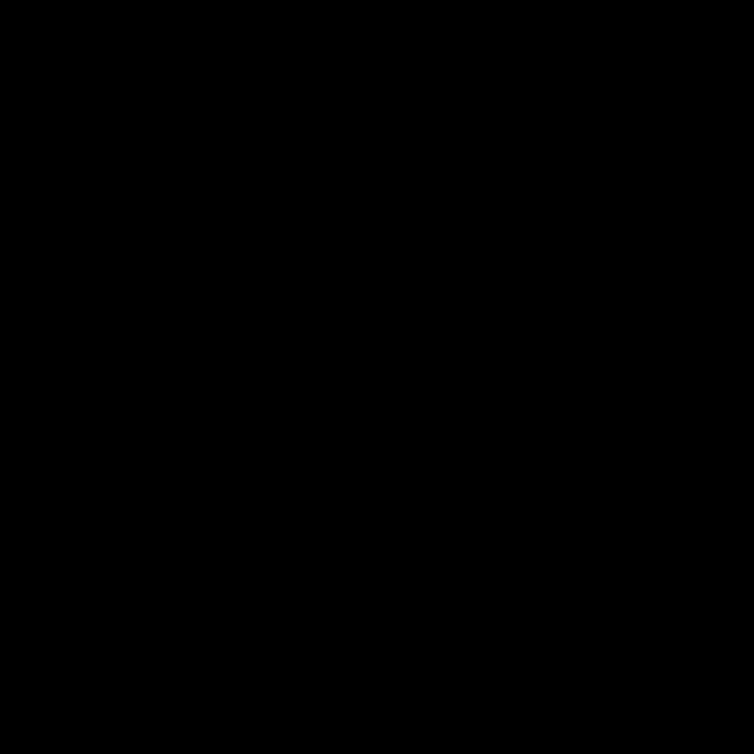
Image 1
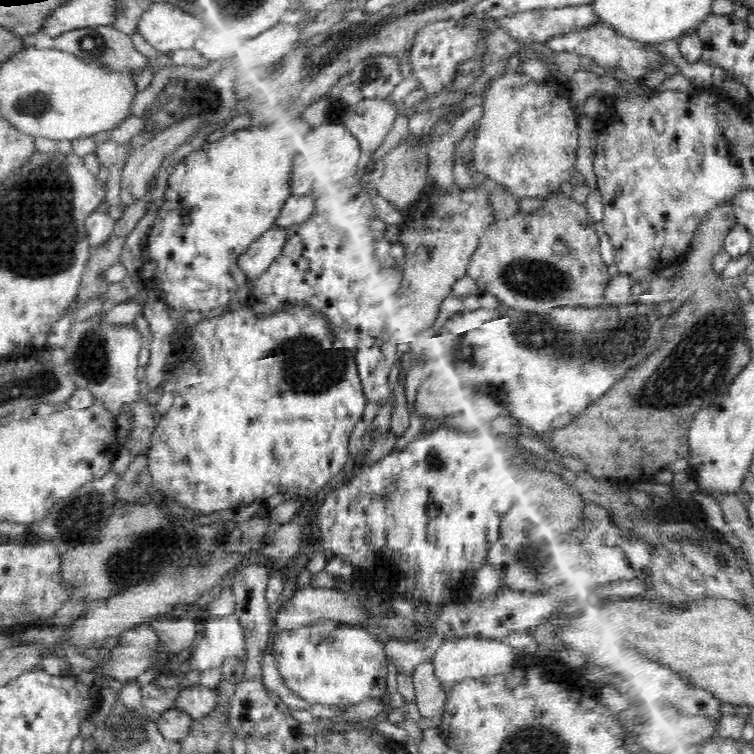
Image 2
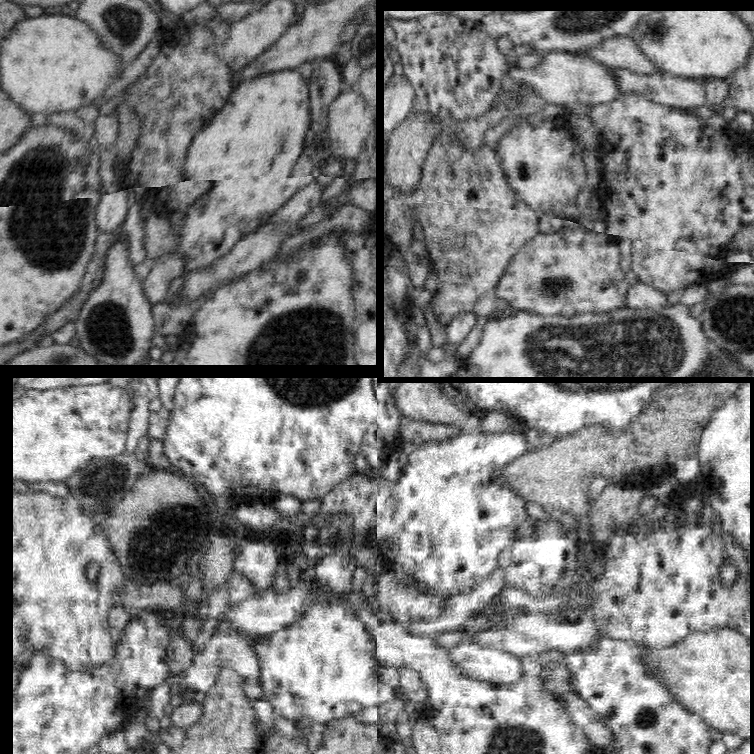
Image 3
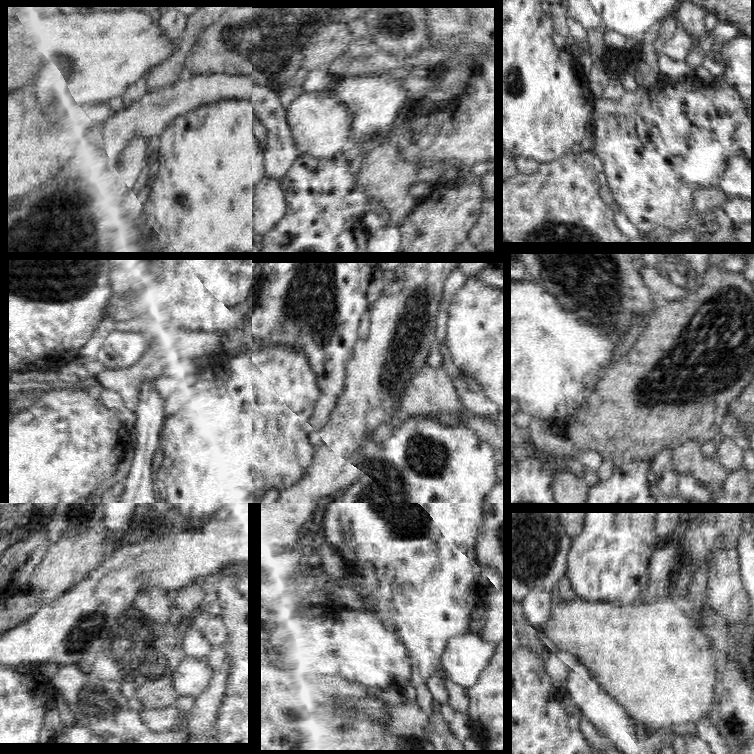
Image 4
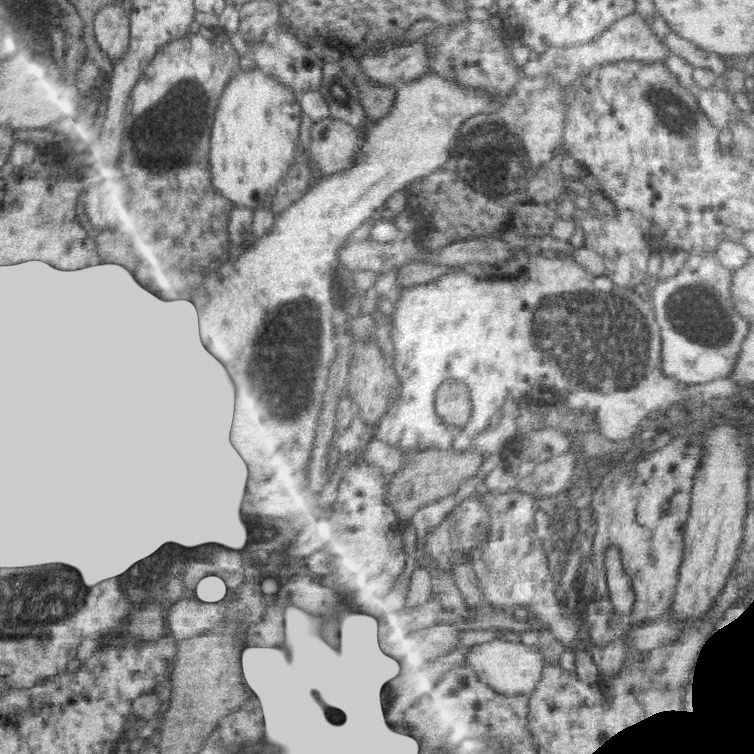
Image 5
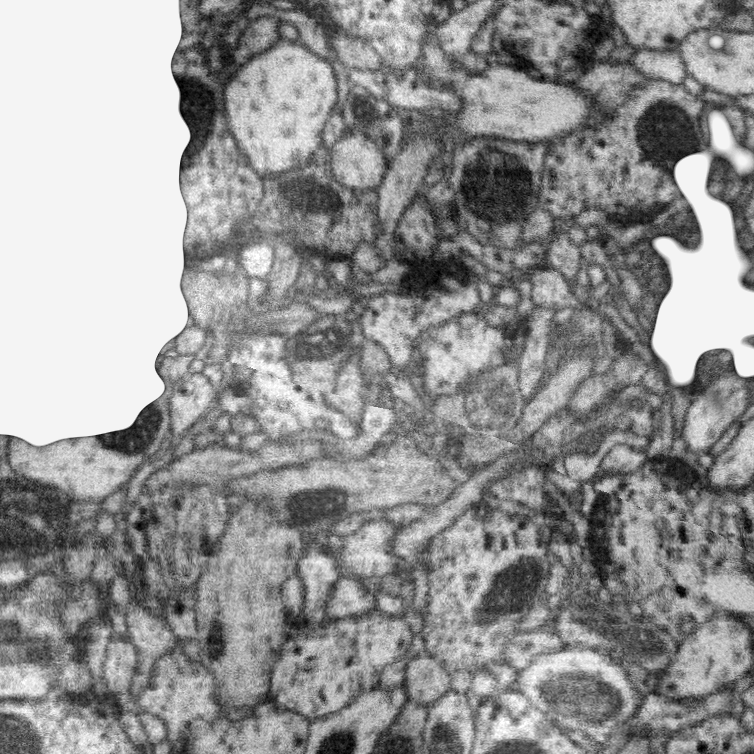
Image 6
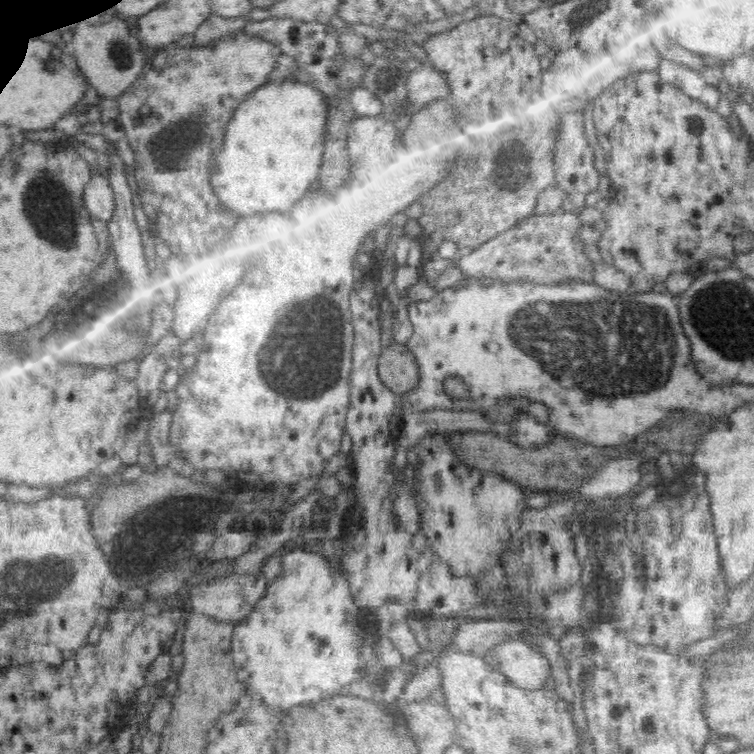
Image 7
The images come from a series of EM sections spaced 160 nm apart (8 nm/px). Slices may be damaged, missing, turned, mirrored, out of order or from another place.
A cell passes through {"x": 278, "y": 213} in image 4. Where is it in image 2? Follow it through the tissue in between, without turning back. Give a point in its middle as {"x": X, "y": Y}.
{"x": 260, "y": 257}

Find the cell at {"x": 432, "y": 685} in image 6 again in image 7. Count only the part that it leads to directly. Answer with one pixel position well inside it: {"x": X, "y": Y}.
{"x": 431, "y": 723}

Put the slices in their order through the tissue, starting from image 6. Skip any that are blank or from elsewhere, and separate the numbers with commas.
6, 5, 7, 3, 2, 4

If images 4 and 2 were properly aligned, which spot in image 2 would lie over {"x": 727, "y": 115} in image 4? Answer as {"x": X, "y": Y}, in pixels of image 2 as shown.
{"x": 744, "y": 118}

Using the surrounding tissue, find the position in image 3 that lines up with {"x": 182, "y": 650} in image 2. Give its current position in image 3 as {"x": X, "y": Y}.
{"x": 190, "y": 648}

